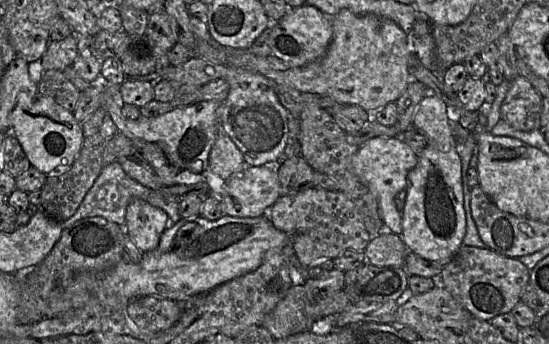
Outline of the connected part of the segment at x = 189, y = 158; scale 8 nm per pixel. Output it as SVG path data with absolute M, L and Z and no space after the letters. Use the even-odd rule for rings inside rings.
M106 84L103 90L103 107L109 113L119 132L133 141L164 186L190 185L205 182L210 176L209 156L221 132L218 109L221 103L215 100L195 102L180 106L155 117L127 119L122 113L124 102L119 85Z

